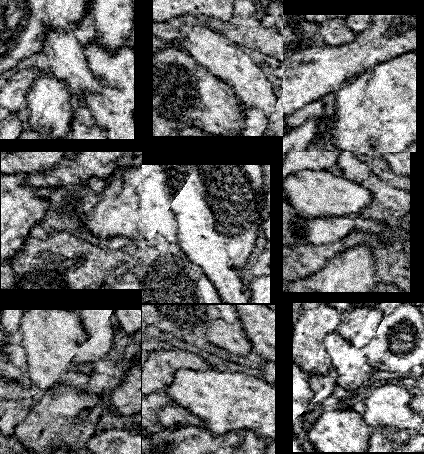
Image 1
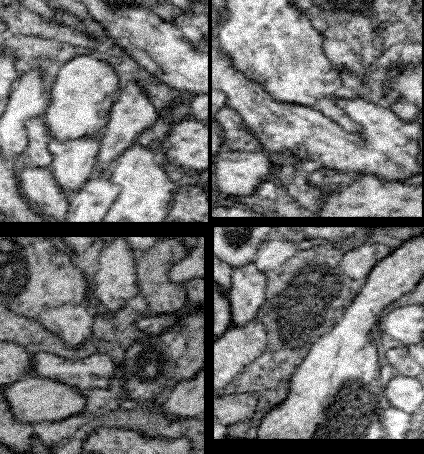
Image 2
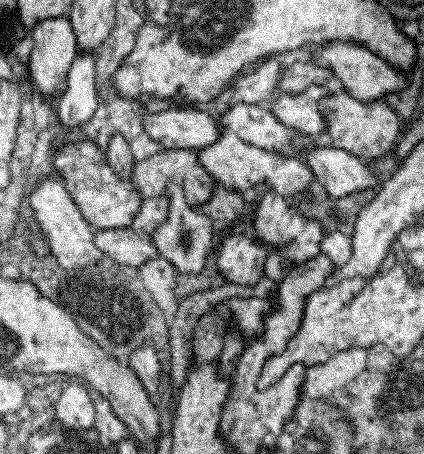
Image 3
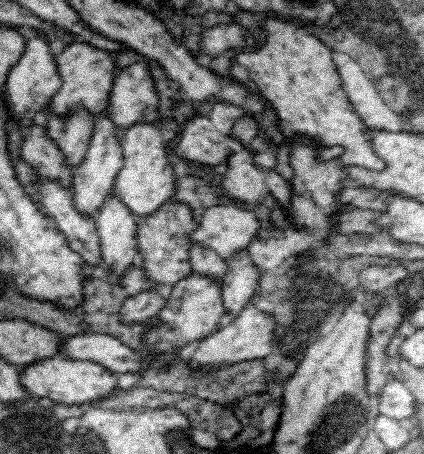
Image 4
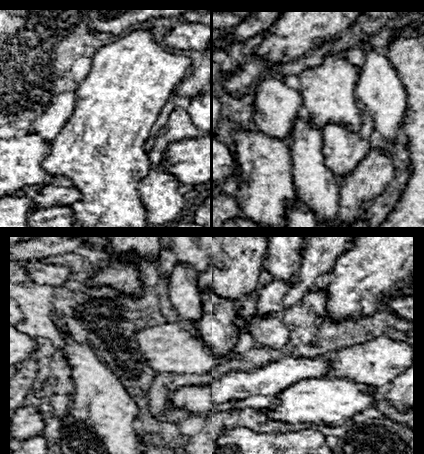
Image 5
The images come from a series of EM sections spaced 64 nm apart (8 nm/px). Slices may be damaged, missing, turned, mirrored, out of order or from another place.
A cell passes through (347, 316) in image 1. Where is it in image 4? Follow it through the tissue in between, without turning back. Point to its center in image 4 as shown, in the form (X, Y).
(204, 261)

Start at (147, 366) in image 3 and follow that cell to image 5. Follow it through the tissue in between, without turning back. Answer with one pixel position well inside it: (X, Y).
(46, 275)

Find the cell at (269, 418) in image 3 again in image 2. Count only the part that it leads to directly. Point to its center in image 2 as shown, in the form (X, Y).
(385, 147)

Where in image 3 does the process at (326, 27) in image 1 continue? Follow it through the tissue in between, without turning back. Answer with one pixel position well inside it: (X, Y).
(337, 247)

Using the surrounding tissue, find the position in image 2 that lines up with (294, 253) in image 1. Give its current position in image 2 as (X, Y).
(11, 338)

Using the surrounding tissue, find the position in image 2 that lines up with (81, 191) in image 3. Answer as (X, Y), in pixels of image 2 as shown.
(186, 359)

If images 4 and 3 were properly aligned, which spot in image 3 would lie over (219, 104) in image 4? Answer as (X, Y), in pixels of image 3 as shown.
(352, 247)

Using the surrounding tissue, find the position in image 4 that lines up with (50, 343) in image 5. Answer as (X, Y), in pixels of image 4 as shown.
(391, 343)

